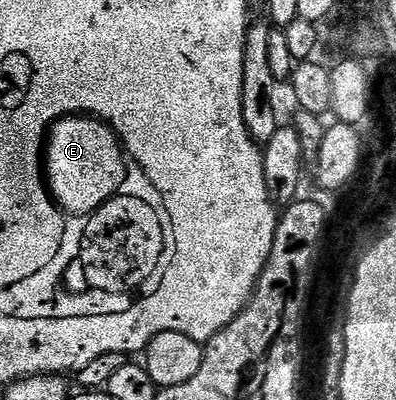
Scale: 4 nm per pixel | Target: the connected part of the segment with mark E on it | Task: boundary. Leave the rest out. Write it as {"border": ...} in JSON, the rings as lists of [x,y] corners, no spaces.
{"border":[[[60,122],[60,126],[56,126],[48,170],[52,170],[52,190],[56,190],[56,198],[60,198],[68,210],[92,210],[92,206],[101,206],[104,198],[122,181],[124,169],[108,128],[96,126],[96,122]]]}

